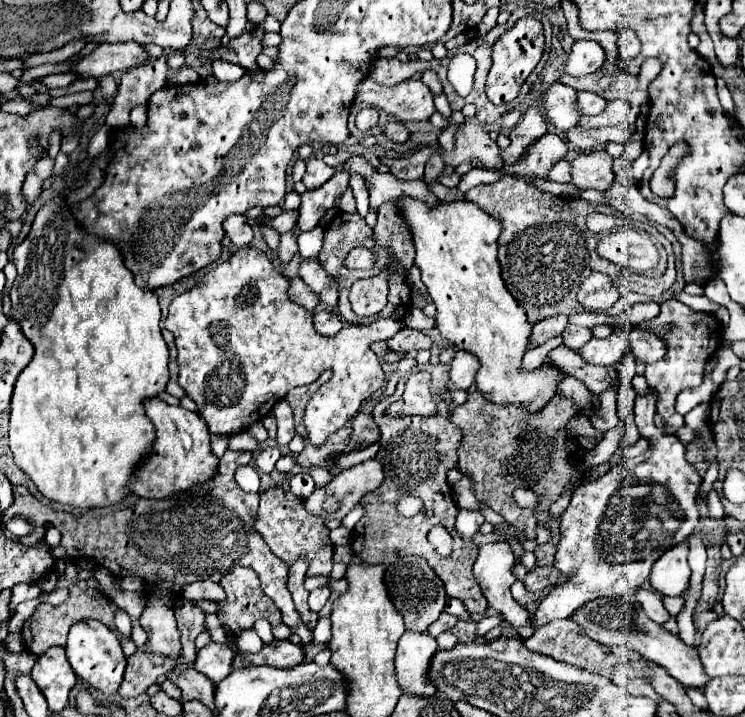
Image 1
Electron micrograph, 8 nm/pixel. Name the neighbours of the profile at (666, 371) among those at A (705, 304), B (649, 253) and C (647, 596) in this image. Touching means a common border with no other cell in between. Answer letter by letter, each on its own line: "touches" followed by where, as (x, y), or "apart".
A: touches (690, 306)
B: apart
C: apart

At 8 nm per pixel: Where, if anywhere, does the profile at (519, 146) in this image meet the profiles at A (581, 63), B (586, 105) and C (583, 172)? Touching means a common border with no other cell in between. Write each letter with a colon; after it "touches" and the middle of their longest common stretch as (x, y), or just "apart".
A: apart
B: apart
C: apart

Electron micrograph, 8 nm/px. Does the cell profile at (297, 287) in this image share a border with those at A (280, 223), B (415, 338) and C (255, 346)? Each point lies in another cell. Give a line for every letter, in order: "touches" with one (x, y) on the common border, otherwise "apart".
A: apart
B: apart
C: touches (295, 302)

